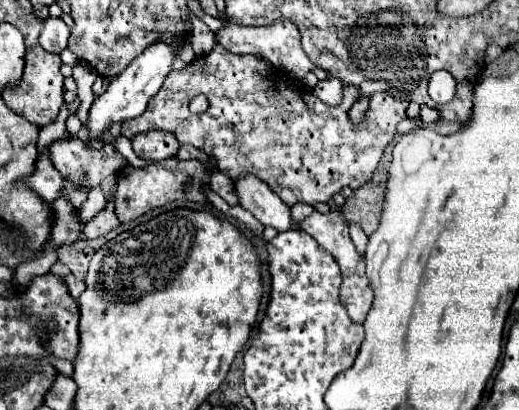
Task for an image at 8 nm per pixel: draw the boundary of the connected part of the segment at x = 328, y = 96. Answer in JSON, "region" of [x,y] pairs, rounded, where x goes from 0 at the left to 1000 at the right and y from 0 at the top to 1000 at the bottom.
{"region":[[[636,185],[636,195],[613,200],[613,210],[601,220],[601,229],[636,259],[647,259],[659,244],[659,200],[651,200],[651,190]]]}

